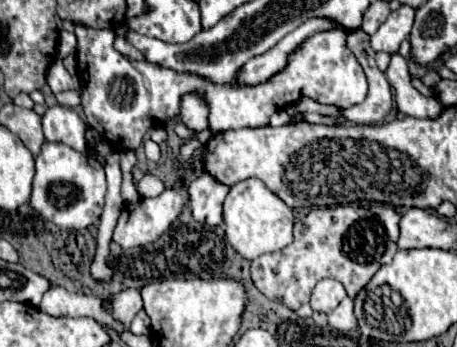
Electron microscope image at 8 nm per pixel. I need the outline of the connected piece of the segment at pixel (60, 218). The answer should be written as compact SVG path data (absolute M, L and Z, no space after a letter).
M44 143L36 157L36 175L32 183L30 205L44 219L62 229L88 229L94 225L104 209L106 173L92 149L76 151L64 143Z

